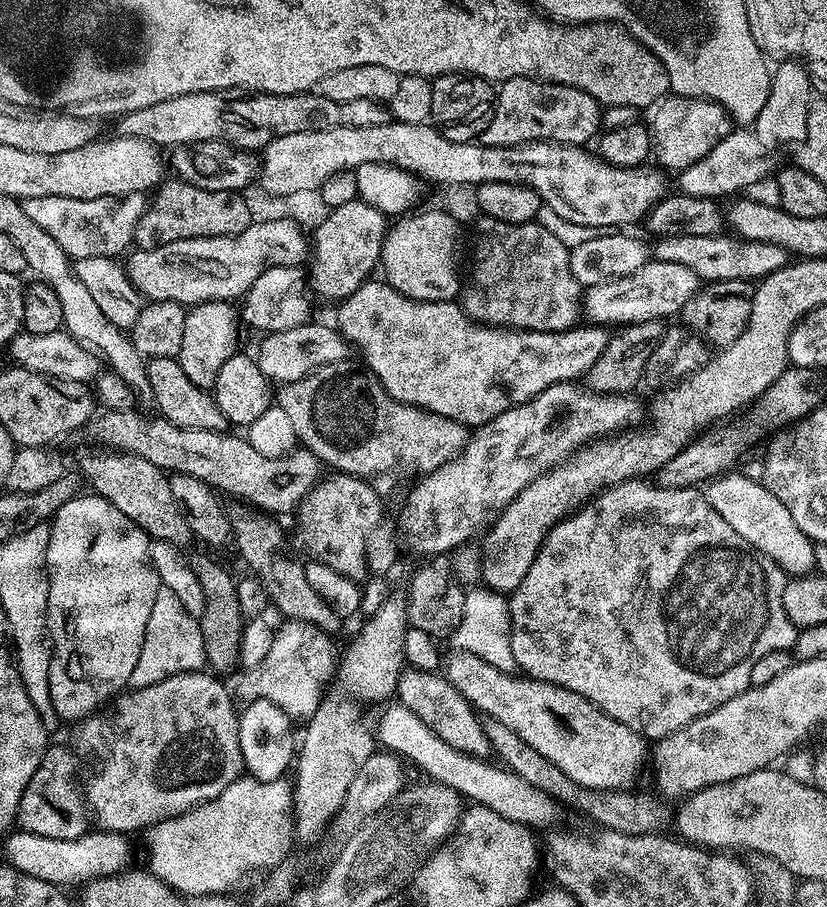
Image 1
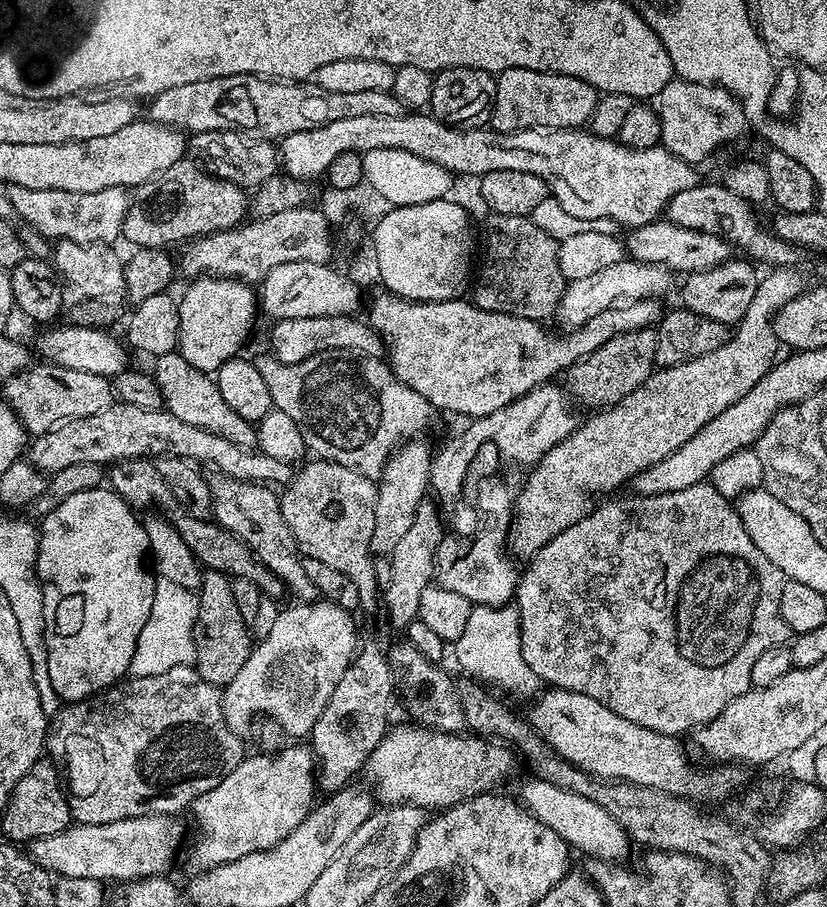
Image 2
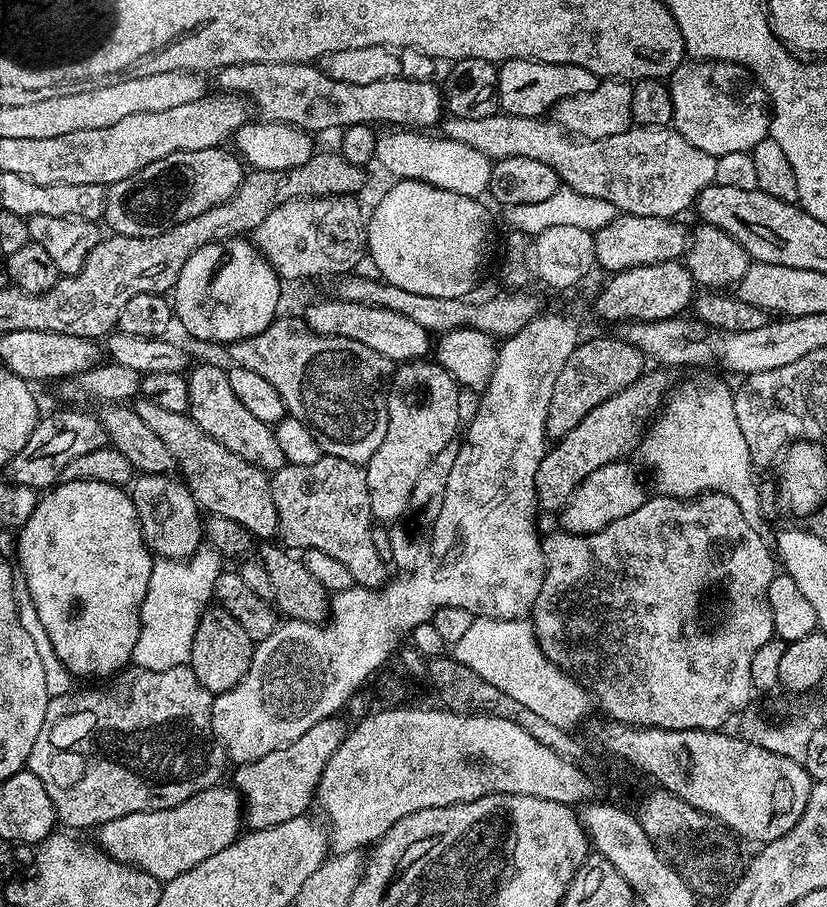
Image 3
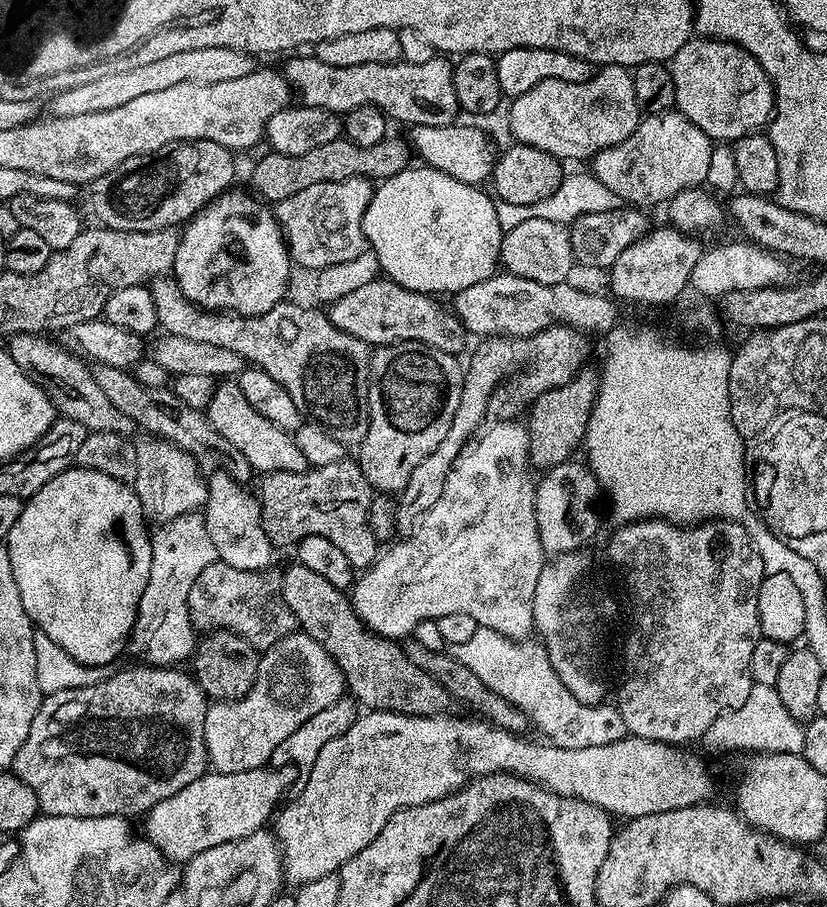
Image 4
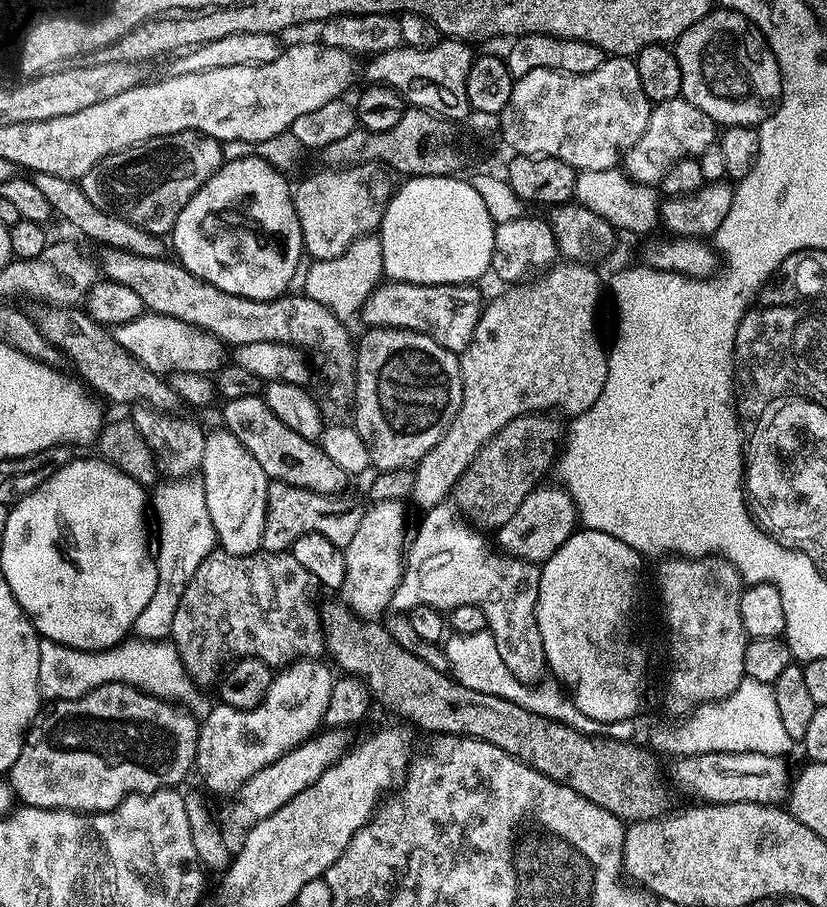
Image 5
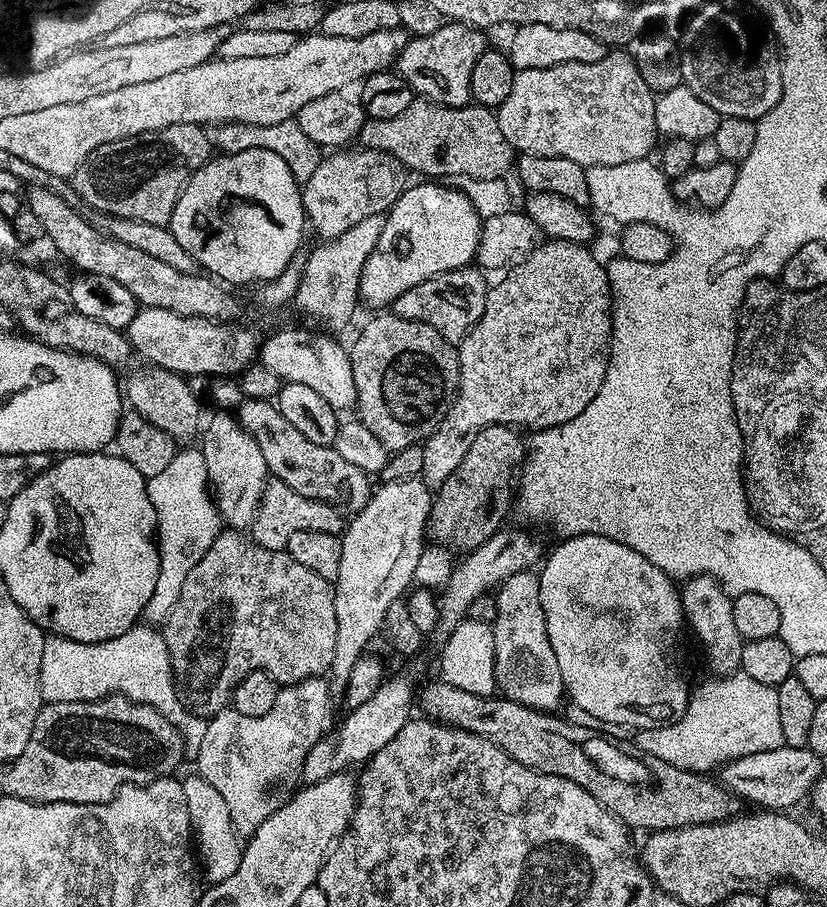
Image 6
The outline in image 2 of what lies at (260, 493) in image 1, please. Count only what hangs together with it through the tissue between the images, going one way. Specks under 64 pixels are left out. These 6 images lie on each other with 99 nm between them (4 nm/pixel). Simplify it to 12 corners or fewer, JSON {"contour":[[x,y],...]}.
{"contour":[[119,402],[56,425],[26,452],[45,474],[77,462],[180,456],[284,486],[293,465],[164,408]]}

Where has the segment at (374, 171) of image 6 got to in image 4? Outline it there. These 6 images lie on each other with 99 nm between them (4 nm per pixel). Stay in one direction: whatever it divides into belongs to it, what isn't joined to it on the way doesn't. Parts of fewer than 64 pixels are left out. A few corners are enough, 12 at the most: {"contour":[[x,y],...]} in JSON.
{"contour":[[373,181],[314,182],[274,211],[293,265],[366,251]]}

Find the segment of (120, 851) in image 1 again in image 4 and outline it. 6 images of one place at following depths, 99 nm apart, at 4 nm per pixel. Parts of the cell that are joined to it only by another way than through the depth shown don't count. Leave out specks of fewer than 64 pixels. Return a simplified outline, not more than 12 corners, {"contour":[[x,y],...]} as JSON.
{"contour":[[292,766],[209,770],[143,817],[166,859],[193,860],[273,819]]}

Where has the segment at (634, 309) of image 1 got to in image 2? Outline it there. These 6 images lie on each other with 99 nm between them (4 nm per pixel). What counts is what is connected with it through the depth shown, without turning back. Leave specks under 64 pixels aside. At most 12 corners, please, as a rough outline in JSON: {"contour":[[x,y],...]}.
{"contour":[[625,258],[567,281],[565,329],[629,301],[664,298],[673,273]]}

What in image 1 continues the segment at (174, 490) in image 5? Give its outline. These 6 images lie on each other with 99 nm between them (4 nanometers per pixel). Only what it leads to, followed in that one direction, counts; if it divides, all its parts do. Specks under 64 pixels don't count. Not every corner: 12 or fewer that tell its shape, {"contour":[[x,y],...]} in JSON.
{"contour":[[161,586],[133,689],[205,667],[199,619]]}

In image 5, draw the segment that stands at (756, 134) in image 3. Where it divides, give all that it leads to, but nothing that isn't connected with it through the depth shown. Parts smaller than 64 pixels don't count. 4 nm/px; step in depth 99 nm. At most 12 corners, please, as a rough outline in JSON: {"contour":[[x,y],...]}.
{"contour":[[717,7],[674,41],[680,96],[718,126],[759,126],[778,62]]}

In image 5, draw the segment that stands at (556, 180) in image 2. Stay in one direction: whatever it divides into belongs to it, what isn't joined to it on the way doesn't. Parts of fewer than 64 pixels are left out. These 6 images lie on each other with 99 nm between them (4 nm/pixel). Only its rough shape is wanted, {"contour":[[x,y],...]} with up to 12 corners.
{"contour":[[683,98],[653,107],[624,153],[629,180],[656,186],[717,140],[710,114]]}

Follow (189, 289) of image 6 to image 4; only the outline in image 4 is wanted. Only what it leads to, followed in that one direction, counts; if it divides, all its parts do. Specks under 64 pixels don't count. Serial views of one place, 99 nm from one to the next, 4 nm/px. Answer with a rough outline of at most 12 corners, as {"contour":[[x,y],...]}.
{"contour":[[149,285],[158,326],[266,370],[338,443],[368,433],[366,342],[327,311],[200,308]]}

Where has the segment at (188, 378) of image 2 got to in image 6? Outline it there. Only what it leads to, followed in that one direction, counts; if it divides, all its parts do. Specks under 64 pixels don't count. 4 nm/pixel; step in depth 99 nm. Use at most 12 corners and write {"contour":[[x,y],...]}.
{"contour":[[272,400],[238,419],[269,473],[348,514],[374,491],[369,473],[310,442]]}

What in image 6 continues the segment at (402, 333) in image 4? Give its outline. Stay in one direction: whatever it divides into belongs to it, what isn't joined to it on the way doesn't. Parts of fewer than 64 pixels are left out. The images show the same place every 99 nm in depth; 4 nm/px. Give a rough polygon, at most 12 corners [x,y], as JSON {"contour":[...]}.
{"contour":[[479,267],[426,278],[390,305],[456,346],[482,318]]}

